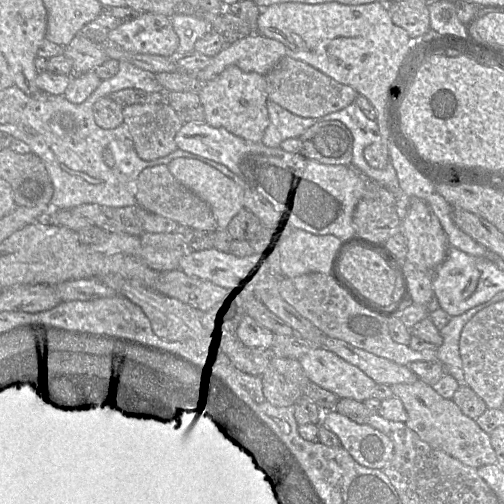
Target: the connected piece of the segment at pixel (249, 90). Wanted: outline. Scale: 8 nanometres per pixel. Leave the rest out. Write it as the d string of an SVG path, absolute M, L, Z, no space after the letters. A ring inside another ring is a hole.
M229 66L197 90L204 110L204 122L213 127L223 127L235 136L251 142L261 142L269 125L265 76L256 72L243 72Z

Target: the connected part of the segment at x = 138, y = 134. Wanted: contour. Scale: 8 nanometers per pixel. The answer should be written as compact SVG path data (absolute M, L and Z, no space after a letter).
M167 101L127 105L122 115L142 160L161 158L177 149L175 135L183 122Z

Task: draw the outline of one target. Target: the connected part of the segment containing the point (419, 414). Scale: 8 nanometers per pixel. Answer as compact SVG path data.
M420 379L411 384L393 384L390 387L393 396L402 401L407 412L405 424L422 441L472 468L480 468L497 462L490 435L484 432L475 420L464 415L452 399L443 398L431 385Z

